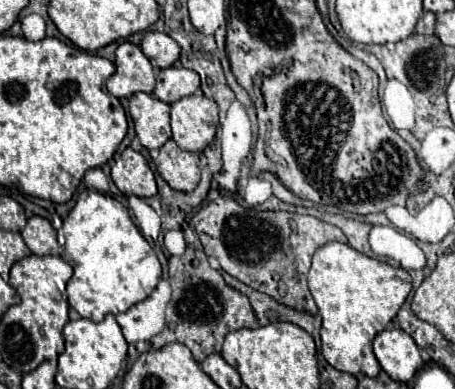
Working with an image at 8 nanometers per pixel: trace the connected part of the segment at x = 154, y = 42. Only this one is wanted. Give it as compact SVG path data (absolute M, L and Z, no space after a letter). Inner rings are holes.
M148 31L142 39L142 53L152 61L154 67L166 69L172 67L174 61L180 57L180 47L178 43L160 31Z

